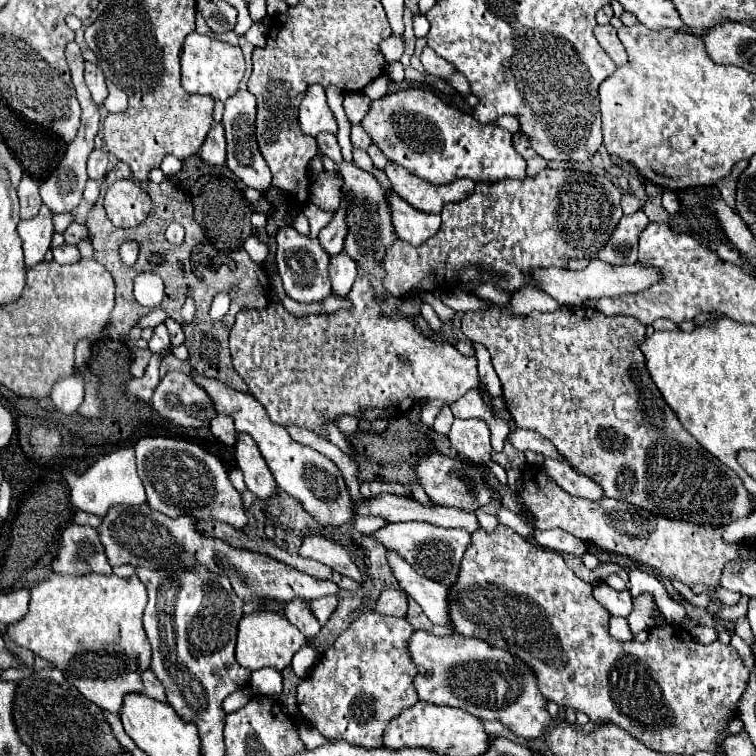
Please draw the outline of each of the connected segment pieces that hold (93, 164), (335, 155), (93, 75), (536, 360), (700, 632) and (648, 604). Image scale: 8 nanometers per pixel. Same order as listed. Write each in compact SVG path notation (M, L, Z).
M95 149L87 161L89 179L103 179L109 169L109 155L103 149Z
M319 133L315 139L317 139L317 145L319 145L319 151L325 157L333 159L335 163L341 163L343 161L341 149L339 149L339 143L337 143L337 137L335 135L331 135L331 133Z
M85 63L85 83L93 95L93 101L97 105L103 105L103 101L107 99L107 87L105 87L103 71L97 65Z
M491 305L489 309L481 309L481 311L467 311L463 317L461 317L461 331L467 339L471 341L477 341L481 345L487 347L487 351L491 353L491 363L493 363L493 369L495 373L499 375L501 379L501 385L503 385L503 399L507 403L507 409L509 413L513 415L515 419L515 425L517 427L525 427L525 429L533 429L537 433L541 433L543 437L547 437L557 453L581 475L593 479L601 489L603 489L603 495L605 497L613 497L613 499L619 499L619 501L625 501L625 503L631 503L631 505L637 505L637 507L643 507L647 511L651 511L653 515L661 515L661 517L667 517L667 519L679 519L679 521L689 521L689 523L697 523L697 525L709 525L709 527L725 527L729 525L731 521L735 519L741 519L741 517L747 517L753 513L753 503L751 503L751 497L741 481L741 477L729 469L727 465L723 465L715 455L711 455L707 449L701 449L701 445L685 431L681 429L679 425L679 419L677 415L673 415L671 407L663 401L661 393L657 391L655 383L651 381L649 377L649 371L645 367L645 361L643 361L643 353L639 349L639 343L645 339L645 325L634 317L629 315L615 315L615 317L607 317L607 315L601 315L597 309L589 309L589 307L561 307L553 313L539 313L539 311L533 311L533 313L527 313L527 315L513 315L509 313L507 309L499 307L499 305Z
M699 625L699 627L695 627L695 629L691 631L691 637L693 637L695 641L699 641L699 643L711 643L711 641L717 639L717 631L715 631L713 627L703 627L703 625Z
M649 593L639 595L633 603L635 603L635 607L633 607L631 615L627 617L627 621L629 621L629 629L631 629L633 637L635 637L639 631L651 629L655 625L655 619L653 619L653 595L649 595Z

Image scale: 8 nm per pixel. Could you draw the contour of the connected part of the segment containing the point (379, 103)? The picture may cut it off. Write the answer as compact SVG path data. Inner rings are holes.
M409 89L403 93L389 93L383 99L377 99L371 103L369 113L361 121L365 131L369 131L373 143L385 151L387 159L393 163L399 163L401 167L409 169L411 173L419 175L421 179L427 179L435 185L447 185L459 177L469 177L475 183L497 183L501 179L525 179L525 159L513 149L511 133L501 131L493 123L481 125L473 115L463 113L455 107L447 107L439 97L435 97L430 90Z

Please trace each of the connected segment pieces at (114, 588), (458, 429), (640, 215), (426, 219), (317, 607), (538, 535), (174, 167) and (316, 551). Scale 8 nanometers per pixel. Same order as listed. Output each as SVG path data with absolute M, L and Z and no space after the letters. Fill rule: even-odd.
M51 575L47 581L31 587L31 601L27 615L7 627L7 637L23 649L33 651L37 657L47 659L85 695L109 713L121 709L125 693L141 693L141 671L149 669L151 647L141 623L145 611L145 585L133 575L119 579L117 575Z
M455 419L447 437L461 457L479 465L491 459L491 431L483 419Z
M643 211L623 217L615 227L609 241L599 249L597 259L609 265L633 265L637 261L637 241L641 231L649 225Z
M399 195L389 197L391 203L391 215L393 215L393 227L399 235L399 239L411 243L411 245L423 245L429 237L433 237L441 227L441 215L423 213L409 203L405 203Z
M327 595L327 597L311 601L311 613L319 621L319 625L325 625L329 621L331 613L335 611L335 607L337 607L337 597L335 595Z
M551 529L551 531L535 531L535 541L547 549L559 551L559 553L571 553L575 557L581 557L587 547L581 543L581 539L569 535L567 531L561 529Z
M167 155L161 163L161 169L163 169L165 175L175 175L175 173L181 171L181 161L177 161L173 155Z
M309 535L303 539L301 547L299 547L299 555L307 557L307 559L315 559L321 561L323 565L331 567L333 571L347 575L355 581L363 581L363 575L359 571L359 567L355 565L355 561L349 557L347 549L341 547L339 543L329 541L323 535Z

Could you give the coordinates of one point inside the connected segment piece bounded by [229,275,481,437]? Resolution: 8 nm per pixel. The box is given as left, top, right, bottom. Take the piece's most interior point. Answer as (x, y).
(306, 371)

